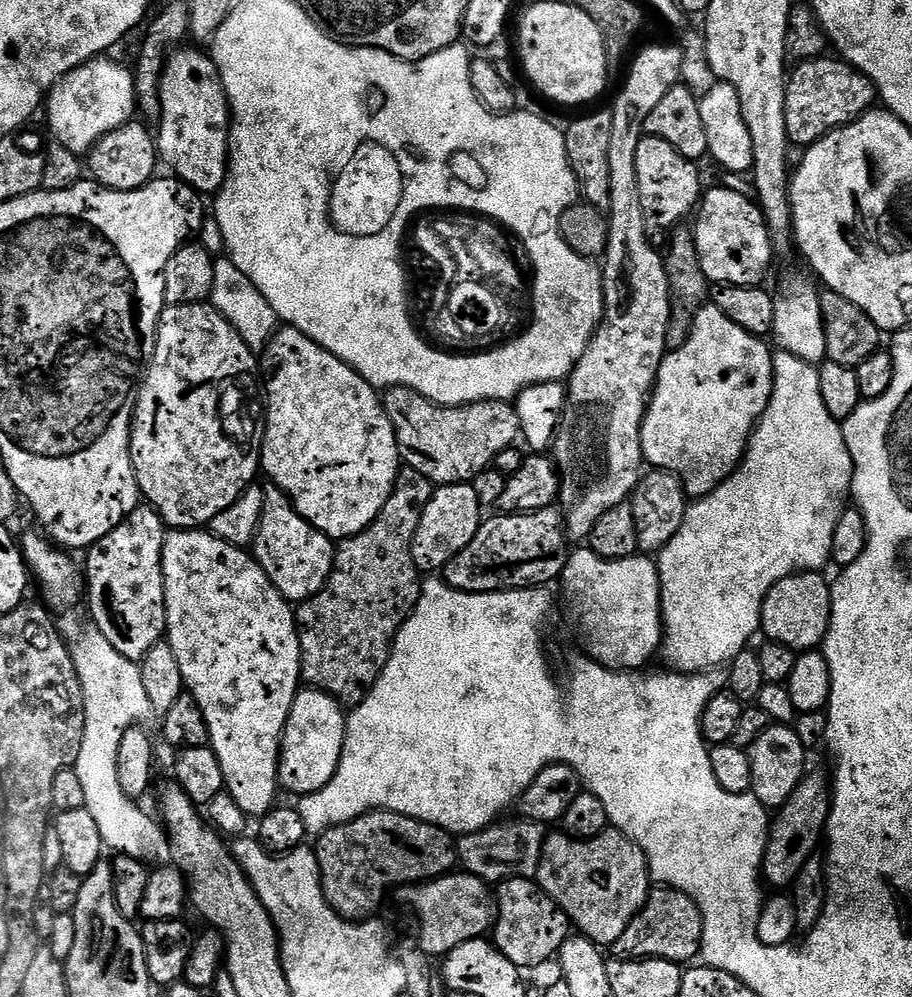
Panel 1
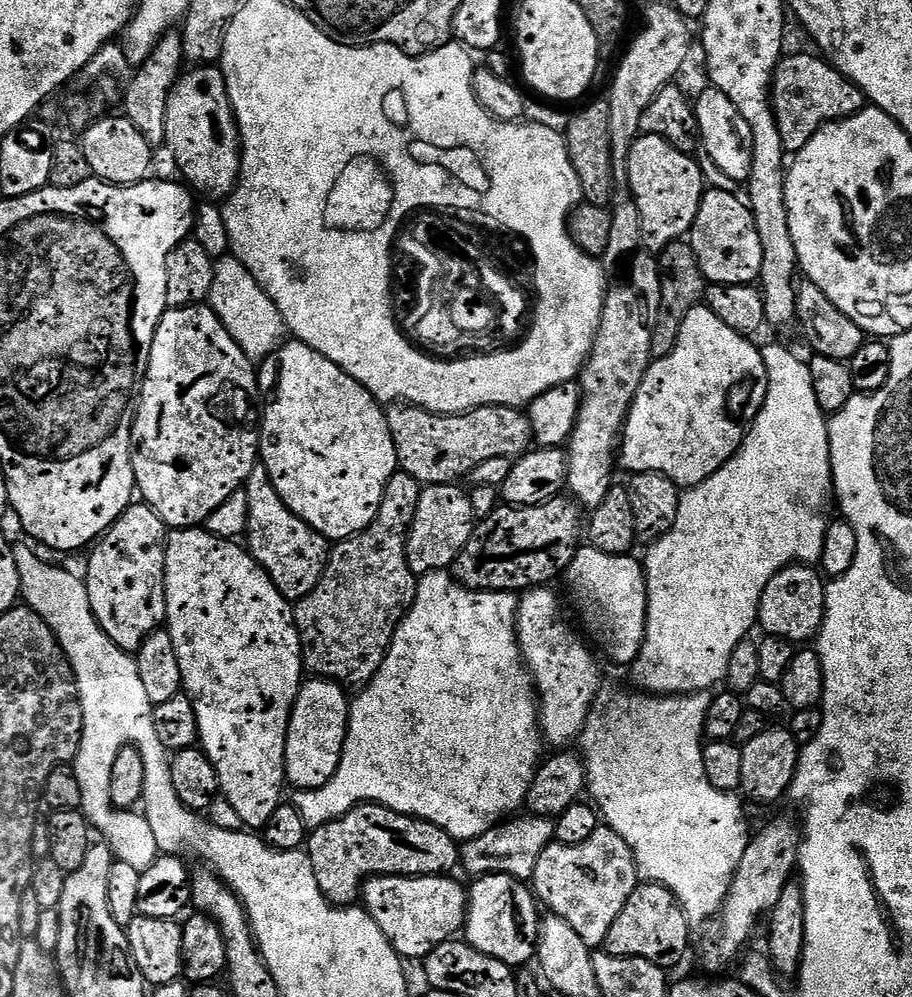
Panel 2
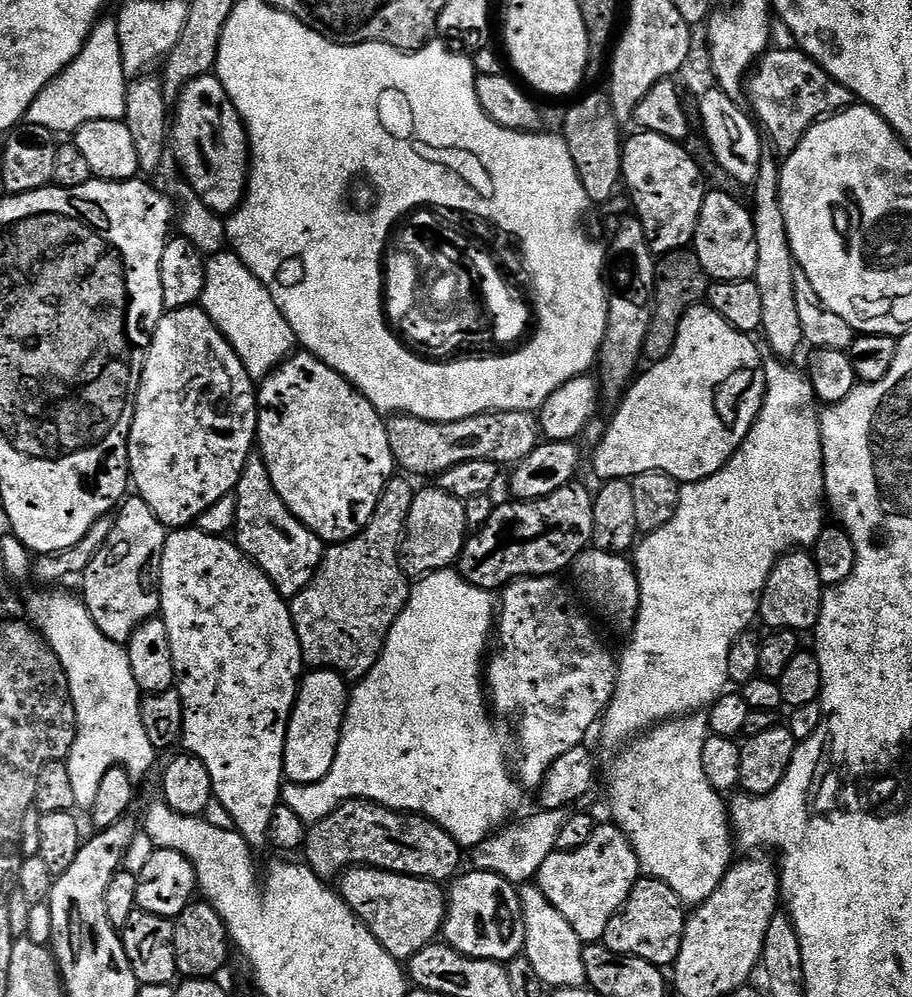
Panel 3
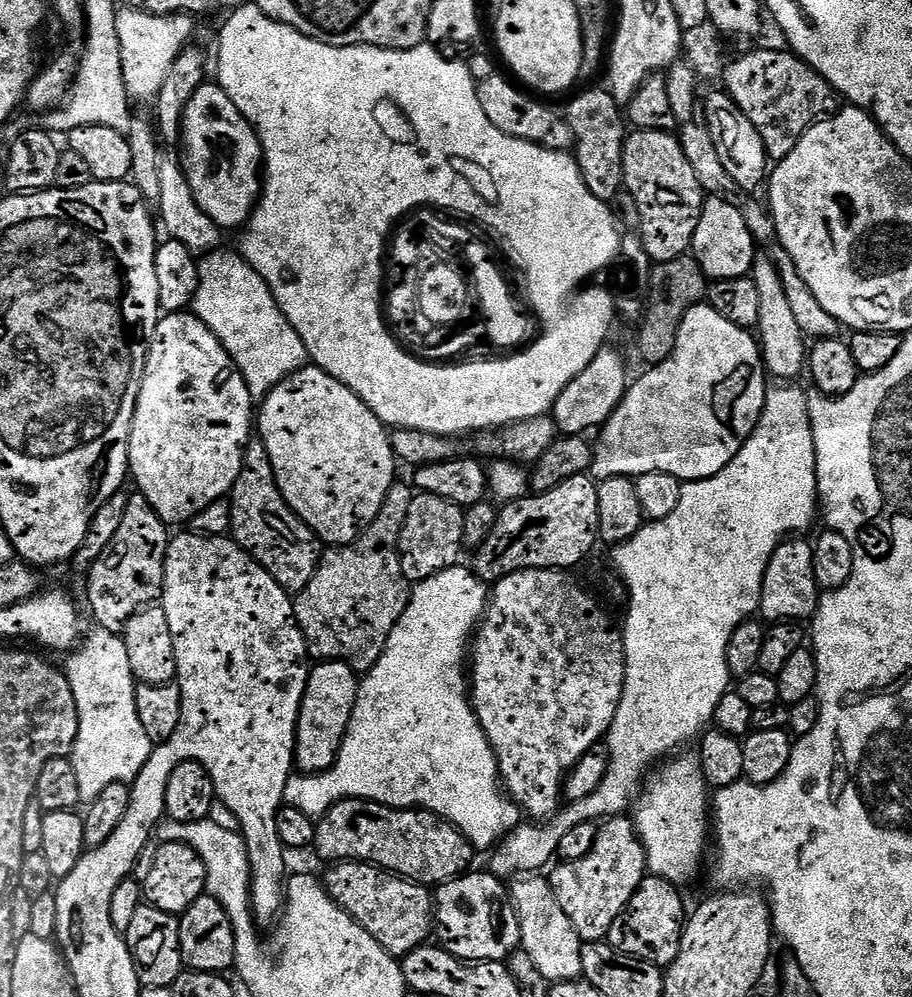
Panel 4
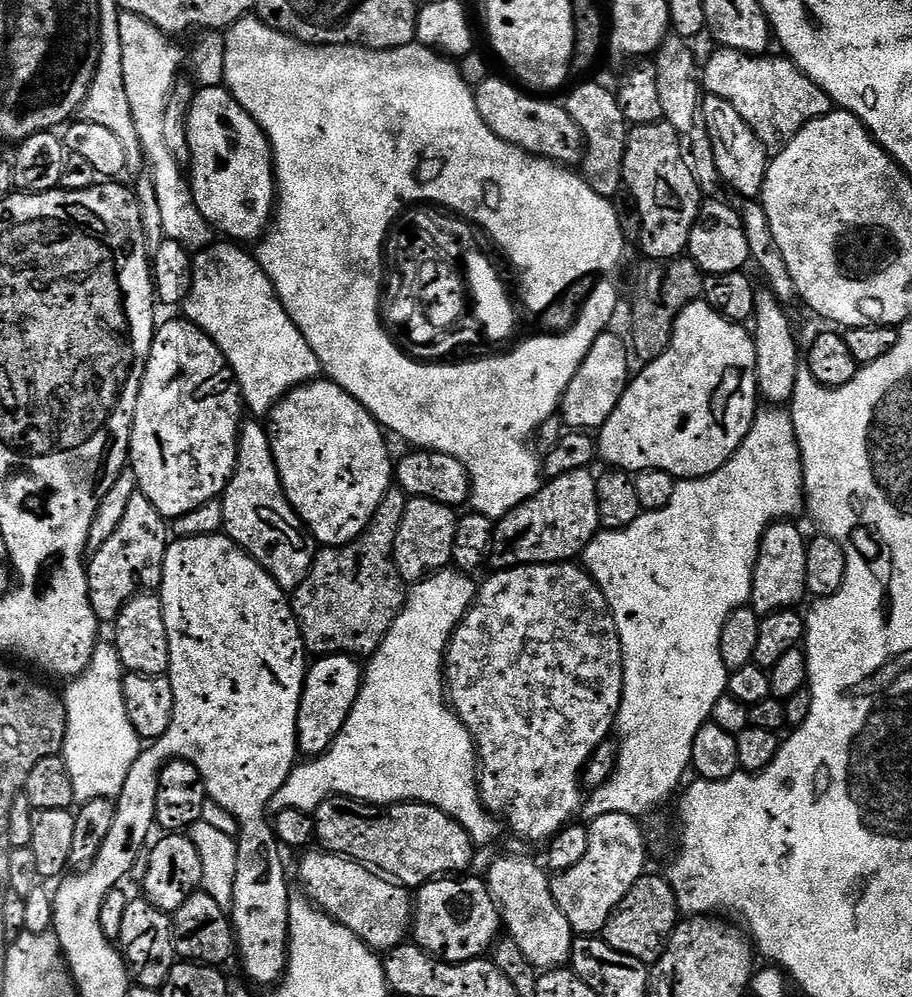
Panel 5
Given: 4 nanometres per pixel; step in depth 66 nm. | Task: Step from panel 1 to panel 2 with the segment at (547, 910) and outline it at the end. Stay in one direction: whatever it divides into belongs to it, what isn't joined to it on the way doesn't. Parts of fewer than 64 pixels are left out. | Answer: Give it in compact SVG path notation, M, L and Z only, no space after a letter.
M506 874L482 876L471 883L468 888L468 916L462 929L463 939L474 950L490 958L498 958L514 970L527 965L528 959L537 955L538 941L542 935L542 912L533 889L525 881Z

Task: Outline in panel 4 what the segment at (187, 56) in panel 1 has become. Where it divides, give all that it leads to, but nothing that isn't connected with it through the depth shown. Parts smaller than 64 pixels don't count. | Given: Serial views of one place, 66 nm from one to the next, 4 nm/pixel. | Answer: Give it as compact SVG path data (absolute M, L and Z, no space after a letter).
M206 82L190 98L182 129L183 148L184 177L190 182L194 202L222 230L243 229L251 220L262 191L264 152L252 124L230 102L219 83Z

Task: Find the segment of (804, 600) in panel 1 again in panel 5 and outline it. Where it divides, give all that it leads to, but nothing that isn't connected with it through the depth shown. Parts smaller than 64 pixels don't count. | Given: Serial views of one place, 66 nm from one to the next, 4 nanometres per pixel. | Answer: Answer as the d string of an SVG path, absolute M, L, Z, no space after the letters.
M777 522L769 526L760 543L758 562L754 570L750 606L763 618L783 608L796 608L808 596L806 586L806 550L808 540L792 522Z

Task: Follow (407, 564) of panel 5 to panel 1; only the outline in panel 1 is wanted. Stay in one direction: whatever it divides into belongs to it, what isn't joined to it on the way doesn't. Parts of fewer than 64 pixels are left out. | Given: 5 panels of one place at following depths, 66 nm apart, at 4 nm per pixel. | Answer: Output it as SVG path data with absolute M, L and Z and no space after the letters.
M471 482L462 484L441 484L433 491L426 510L422 510L422 522L414 534L412 553L414 562L421 573L436 574L444 569L466 546L470 538L478 534L482 523L482 505Z

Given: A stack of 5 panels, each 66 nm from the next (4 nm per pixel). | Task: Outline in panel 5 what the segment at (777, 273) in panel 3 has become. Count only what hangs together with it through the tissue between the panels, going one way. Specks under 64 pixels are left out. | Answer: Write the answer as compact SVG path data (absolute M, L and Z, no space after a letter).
M764 290L756 298L756 315L754 325L751 329L752 341L756 347L756 387L759 395L764 396L772 406L784 406L791 401L794 394L794 386L798 382L798 374L802 370L802 344L796 341L796 332L792 329L792 320L788 317L788 312L782 301L775 296L771 290Z

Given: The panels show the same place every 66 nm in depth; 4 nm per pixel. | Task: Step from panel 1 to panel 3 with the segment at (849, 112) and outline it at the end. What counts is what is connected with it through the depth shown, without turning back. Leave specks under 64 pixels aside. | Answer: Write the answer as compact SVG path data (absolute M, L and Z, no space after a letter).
M791 47L765 52L746 84L746 100L752 103L751 115L758 121L763 135L772 139L775 155L780 158L789 156L818 121L836 116L854 103L852 92L842 82L830 78L799 47Z

